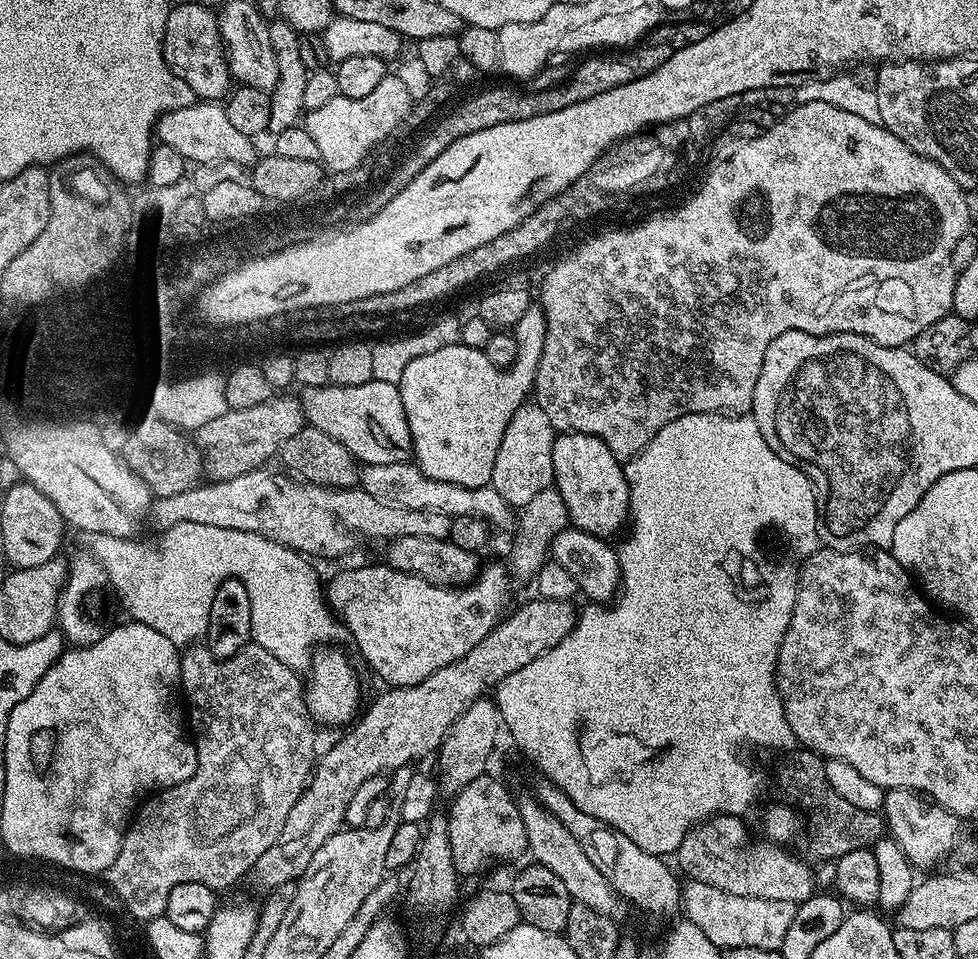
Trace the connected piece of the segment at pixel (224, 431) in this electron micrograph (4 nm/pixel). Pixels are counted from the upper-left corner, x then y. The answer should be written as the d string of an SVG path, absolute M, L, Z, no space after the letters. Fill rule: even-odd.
M290 394L273 395L271 400L258 406L232 408L220 418L194 429L194 444L202 450L207 475L213 481L229 480L238 474L265 467L269 463L267 460L279 453L286 438L294 438L298 430L306 427L303 403L297 397L295 400L286 395Z

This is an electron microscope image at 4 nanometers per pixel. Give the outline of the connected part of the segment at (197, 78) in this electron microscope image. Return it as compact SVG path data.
M177 3L166 18L164 60L180 82L186 82L193 95L204 102L220 102L233 91L234 77L228 68L228 53L220 37L220 21L204 4Z

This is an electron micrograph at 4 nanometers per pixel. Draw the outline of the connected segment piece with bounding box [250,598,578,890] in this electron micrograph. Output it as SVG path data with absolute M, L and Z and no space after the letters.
M535 599L526 601L521 608L513 607L496 627L490 630L490 634L486 634L486 638L482 638L482 642L478 642L478 646L470 650L470 654L462 654L462 658L450 662L450 666L442 666L442 670L434 670L430 678L422 678L422 682L414 686L389 687L384 690L388 692L382 693L369 708L367 705L363 709L359 719L345 731L349 732L337 744L330 745L325 756L323 753L317 759L304 793L298 798L298 802L294 802L290 815L286 817L286 822L282 826L282 834L278 834L278 842L274 842L274 846L270 846L270 850L266 850L262 858L258 858L256 867L250 873L251 879L256 879L258 887L271 890L283 884L296 884L304 875L306 866L310 866L310 858L318 854L322 842L326 842L326 838L330 838L345 827L346 806L350 806L350 798L354 798L358 786L362 786L366 778L374 778L384 773L391 774L396 767L411 765L423 756L430 755L431 752L433 755L439 749L452 723L475 700L481 699L487 693L484 692L487 688L488 691L495 689L496 685L501 684L507 676L514 674L514 670L522 670L522 666L530 666L534 658L558 646L558 642L562 642L562 638L566 638L566 634L572 632L578 615L578 608L575 608L572 600Z

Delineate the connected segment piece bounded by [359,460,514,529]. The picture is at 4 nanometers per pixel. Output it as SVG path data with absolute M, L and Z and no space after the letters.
M403 460L389 464L366 464L360 468L359 487L363 488L370 498L382 502L386 506L394 506L402 510L434 510L447 516L477 516L496 528L511 529L514 524L514 509L511 504L498 494L491 486L487 488L467 488L457 484L438 482L434 478L425 476L415 463Z

